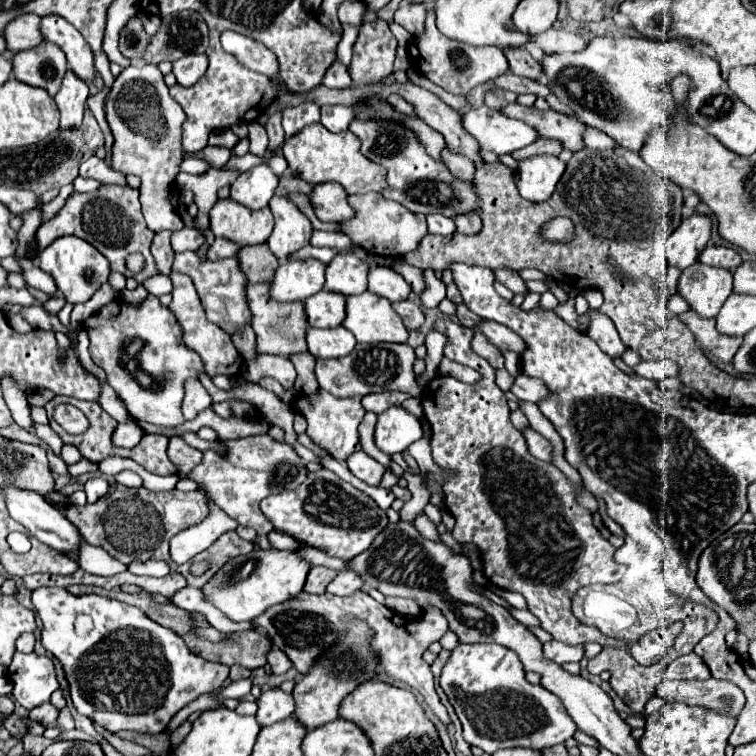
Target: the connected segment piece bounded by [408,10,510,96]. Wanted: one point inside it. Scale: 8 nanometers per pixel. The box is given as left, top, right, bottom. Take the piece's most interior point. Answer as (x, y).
(457, 67)

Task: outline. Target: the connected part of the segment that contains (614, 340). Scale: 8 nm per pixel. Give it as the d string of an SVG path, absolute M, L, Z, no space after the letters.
M588 310L590 314L590 326L588 326L588 334L590 338L612 358L622 356L622 352L626 350L626 346L620 342L620 336L612 324L612 320L602 314L600 310Z

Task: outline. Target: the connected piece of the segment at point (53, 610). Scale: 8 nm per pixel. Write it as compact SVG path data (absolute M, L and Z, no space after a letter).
M36 588L32 604L42 620L42 646L60 660L74 708L108 732L164 732L178 710L200 694L220 688L228 678L228 666L196 656L174 630L156 624L136 606L100 594L74 596L66 588Z

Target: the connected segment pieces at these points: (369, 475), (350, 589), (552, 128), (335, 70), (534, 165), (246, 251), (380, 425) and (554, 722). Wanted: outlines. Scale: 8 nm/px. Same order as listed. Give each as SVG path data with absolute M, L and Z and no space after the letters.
M364 450L354 452L348 460L348 468L354 476L358 476L360 480L364 480L366 484L380 484L382 474L386 472L386 468L382 468L374 458L370 458Z
M344 570L344 572L340 572L340 574L328 584L326 590L328 590L330 594L336 594L336 596L352 596L352 594L358 592L362 586L364 586L364 582L362 582L362 578L360 578L356 572Z
M514 104L514 106L506 106L502 110L502 114L506 116L514 116L516 120L526 122L528 126L538 130L540 138L552 138L558 140L562 144L564 150L570 152L578 152L584 148L584 132L586 126L582 126L582 122L578 118L560 114L556 110L536 110Z
M336 58L334 64L332 64L332 68L326 70L322 84L328 86L328 88L348 88L348 86L352 84L352 78L350 78L350 72L348 72L348 66L344 66L344 64Z
M534 156L518 162L516 186L528 202L546 202L554 192L566 164L556 156Z
M266 244L260 246L244 246L238 252L238 260L242 270L246 272L250 284L260 284L260 282L272 282L272 276L276 268L280 266L278 258L268 250Z
M390 406L386 412L378 414L374 442L382 452L390 456L396 452L404 452L420 436L420 420L406 412L402 406Z
M494 642L458 644L452 650L450 660L442 670L440 686L446 692L450 704L454 706L454 710L462 722L464 740L470 746L482 748L486 754L494 754L496 750L502 750L502 748L544 750L544 748L566 742L578 730L576 722L570 718L570 714L566 714L566 708L562 706L562 702L558 700L556 694L550 694L546 688L526 682L524 666L522 666L518 654L514 654L514 650L510 650L510 648L498 646Z

